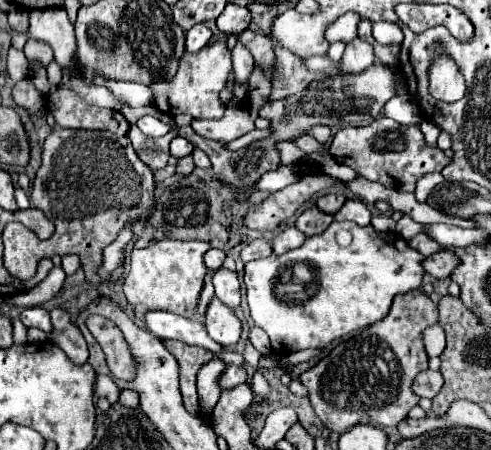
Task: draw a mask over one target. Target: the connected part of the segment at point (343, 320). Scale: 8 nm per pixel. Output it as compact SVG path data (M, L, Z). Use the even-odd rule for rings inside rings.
M332 221L322 235L308 237L302 247L290 253L248 261L244 265L244 283L248 291L250 317L268 333L272 351L276 355L288 355L302 349L324 349L330 341L384 319L396 295L404 295L422 285L422 273L422 255L406 247L398 237L380 233L372 225L360 227L350 221ZM294 263L306 263L306 267L310 267L306 281L300 281L294 275Z

